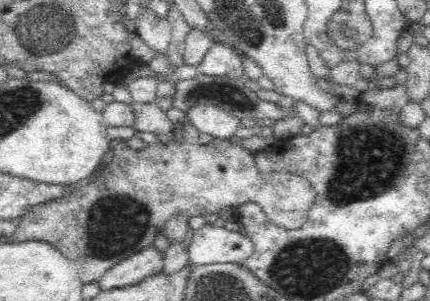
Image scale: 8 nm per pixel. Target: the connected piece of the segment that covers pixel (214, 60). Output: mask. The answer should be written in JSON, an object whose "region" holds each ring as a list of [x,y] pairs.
{"region":[[[214,42],[198,64],[199,74],[241,79],[244,73],[241,57],[221,42]]]}

